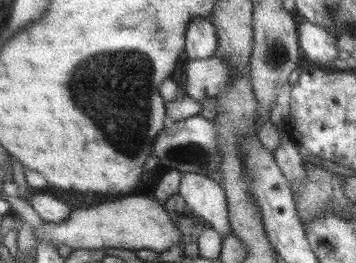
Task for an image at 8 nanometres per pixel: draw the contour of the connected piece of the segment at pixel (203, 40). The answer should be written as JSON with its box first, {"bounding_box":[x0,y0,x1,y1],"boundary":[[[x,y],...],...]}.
{"bounding_box":[185,16,219,58],"boundary":[[[195,16],[186,31],[185,50],[188,58],[210,58],[219,52],[217,28],[208,18]]]}

